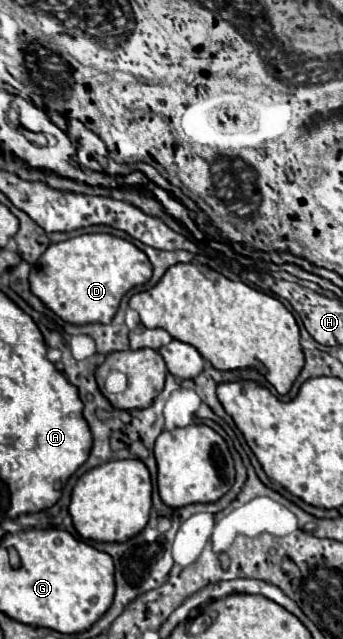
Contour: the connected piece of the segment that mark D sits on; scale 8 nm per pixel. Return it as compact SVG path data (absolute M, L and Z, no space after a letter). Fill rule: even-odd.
M94 233L80 235L48 247L30 271L32 293L62 321L72 325L110 323L116 315L120 299L134 287L148 283L152 265L148 257L130 241Z

